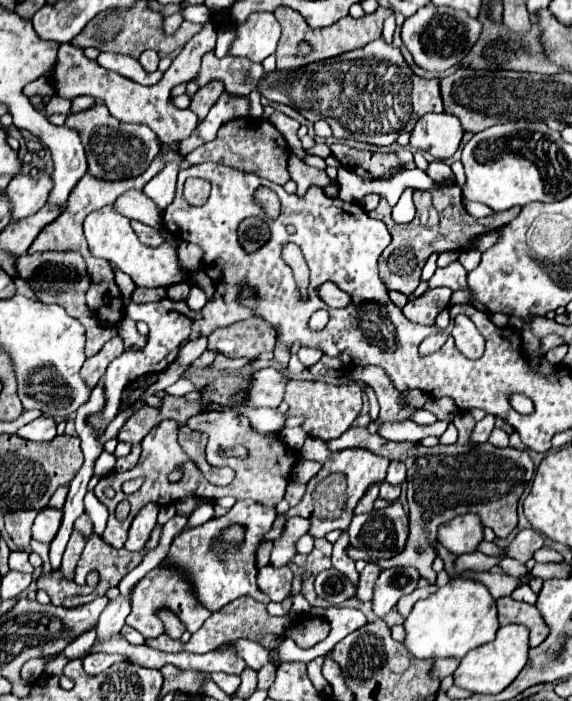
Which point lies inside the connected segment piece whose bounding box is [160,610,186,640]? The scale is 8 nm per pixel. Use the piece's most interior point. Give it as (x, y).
(174, 628)

